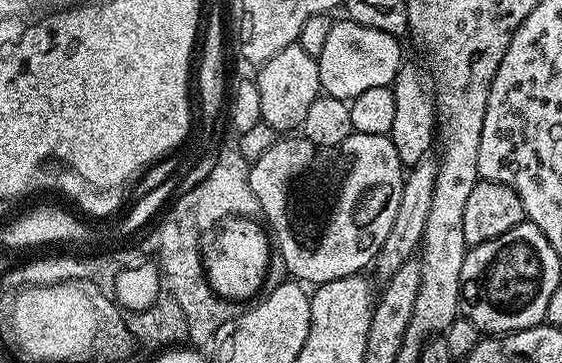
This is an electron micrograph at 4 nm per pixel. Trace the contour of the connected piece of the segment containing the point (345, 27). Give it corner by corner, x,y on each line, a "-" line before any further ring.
350,20
332,21
329,37
321,44
318,56
319,88
322,93
337,100
350,103
351,99
361,96
368,88
381,88
394,83
400,66
405,61
400,39
389,32
377,28
365,28

